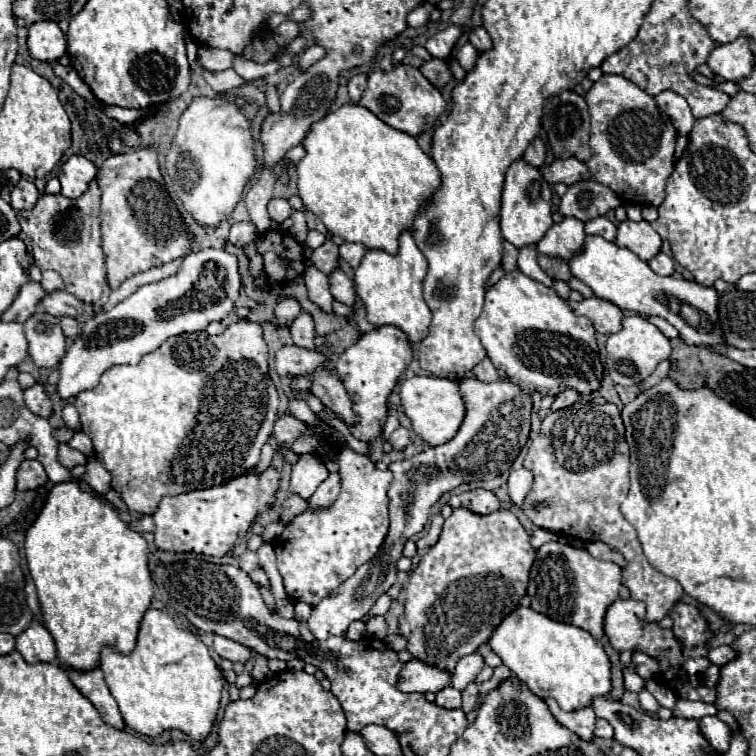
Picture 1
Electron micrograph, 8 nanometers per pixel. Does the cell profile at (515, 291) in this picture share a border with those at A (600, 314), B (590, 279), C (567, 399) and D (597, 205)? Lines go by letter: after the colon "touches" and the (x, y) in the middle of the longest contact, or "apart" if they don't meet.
A: touches (585, 317)
B: apart
C: touches (570, 388)
D: apart

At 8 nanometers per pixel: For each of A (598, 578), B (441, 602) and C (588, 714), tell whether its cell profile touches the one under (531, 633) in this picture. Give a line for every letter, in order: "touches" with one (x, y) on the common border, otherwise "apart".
A: touches (556, 619)
B: touches (501, 621)
C: touches (561, 707)

